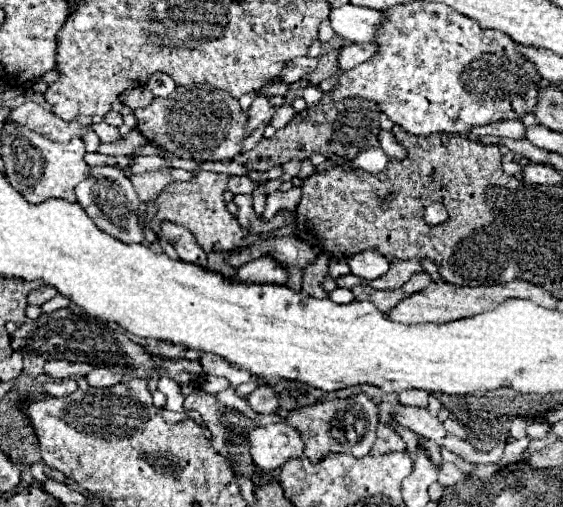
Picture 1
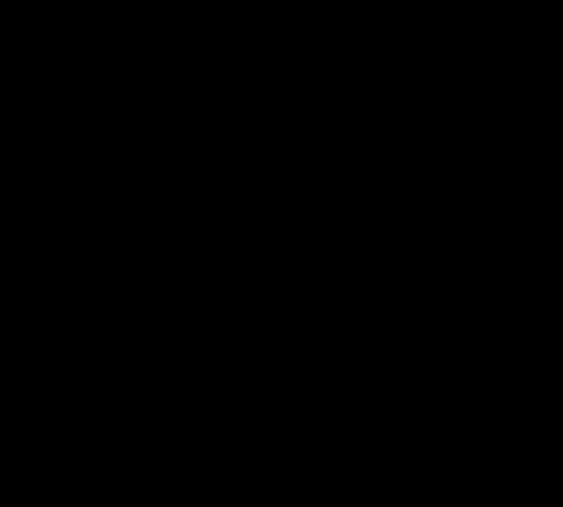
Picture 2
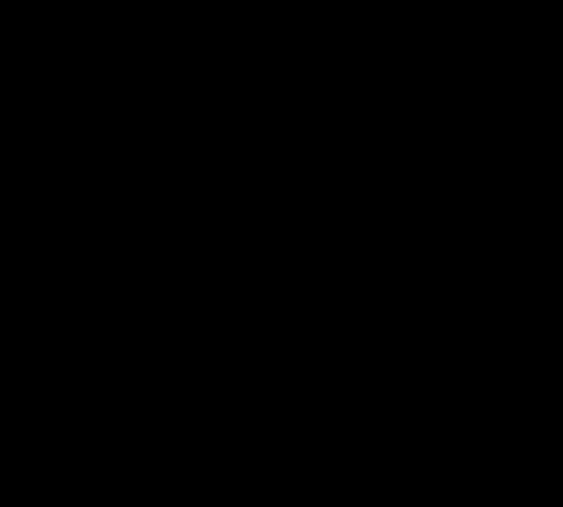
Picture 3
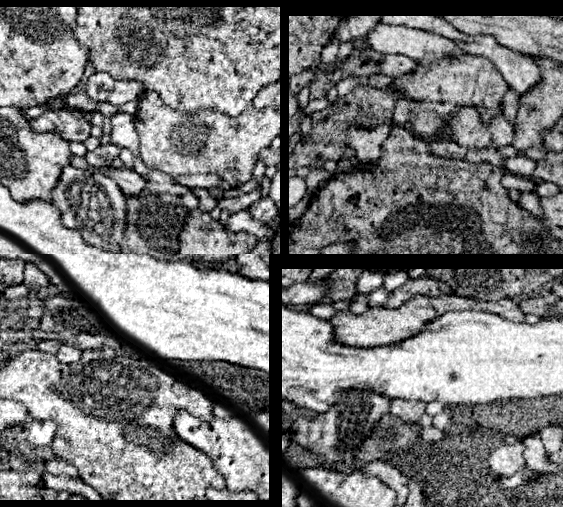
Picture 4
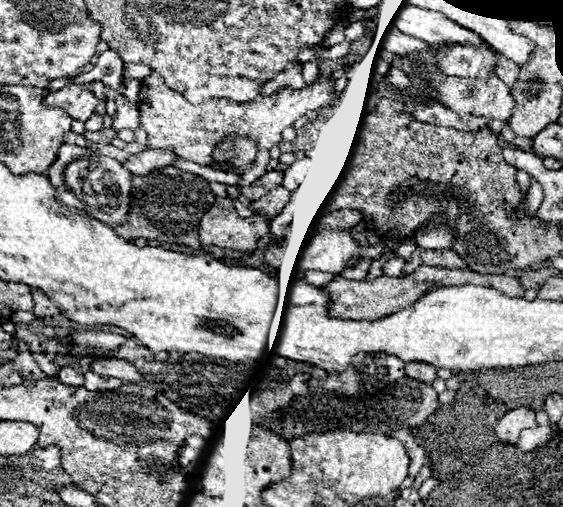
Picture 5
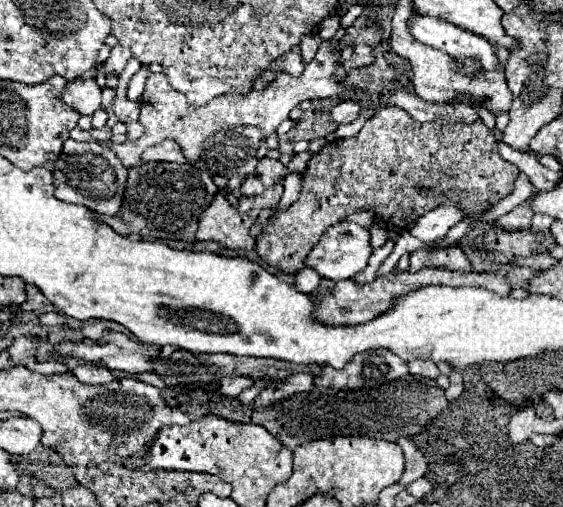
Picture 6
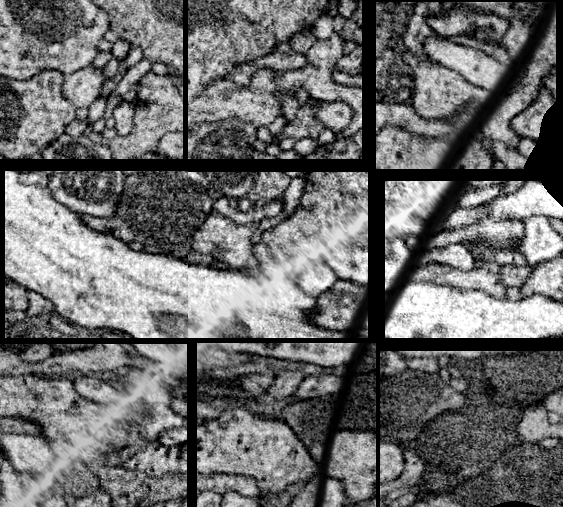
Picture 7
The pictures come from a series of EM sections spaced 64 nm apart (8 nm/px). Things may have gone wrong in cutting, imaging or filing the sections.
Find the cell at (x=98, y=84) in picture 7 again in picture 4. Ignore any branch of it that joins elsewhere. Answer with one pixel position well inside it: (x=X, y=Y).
(x=64, y=121)

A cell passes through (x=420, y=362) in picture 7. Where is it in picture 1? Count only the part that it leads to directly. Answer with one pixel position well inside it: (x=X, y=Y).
(x=419, y=398)

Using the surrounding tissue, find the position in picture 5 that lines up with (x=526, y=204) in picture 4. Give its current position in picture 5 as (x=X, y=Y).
(x=527, y=180)

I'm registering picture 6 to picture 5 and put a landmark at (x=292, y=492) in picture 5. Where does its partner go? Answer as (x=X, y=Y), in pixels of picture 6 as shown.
(x=293, y=496)

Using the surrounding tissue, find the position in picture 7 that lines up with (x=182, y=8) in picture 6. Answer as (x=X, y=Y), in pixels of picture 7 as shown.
(x=178, y=6)

